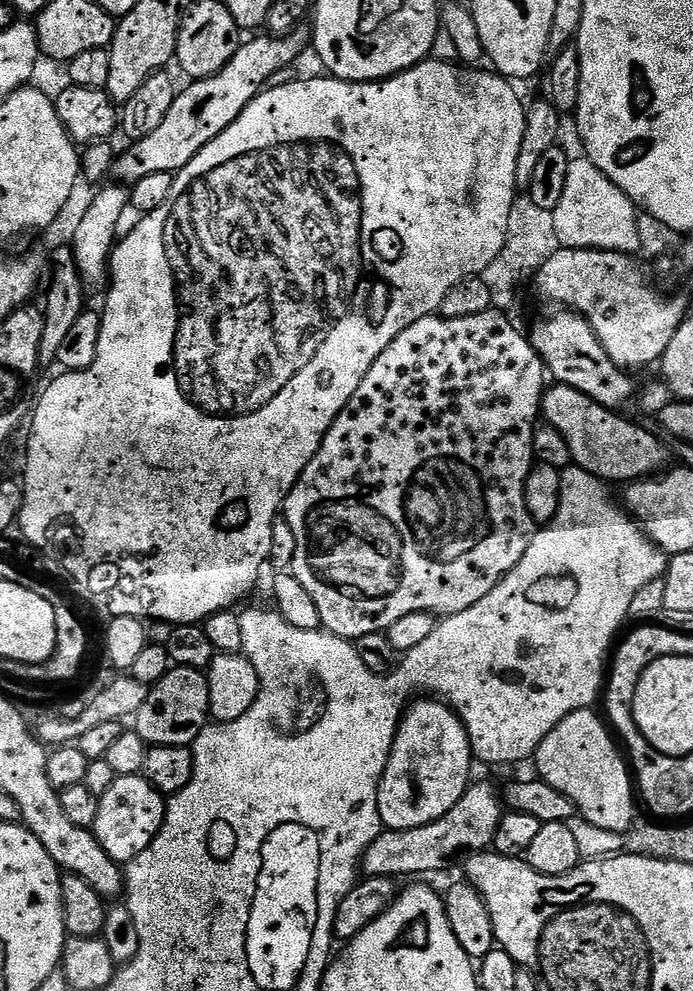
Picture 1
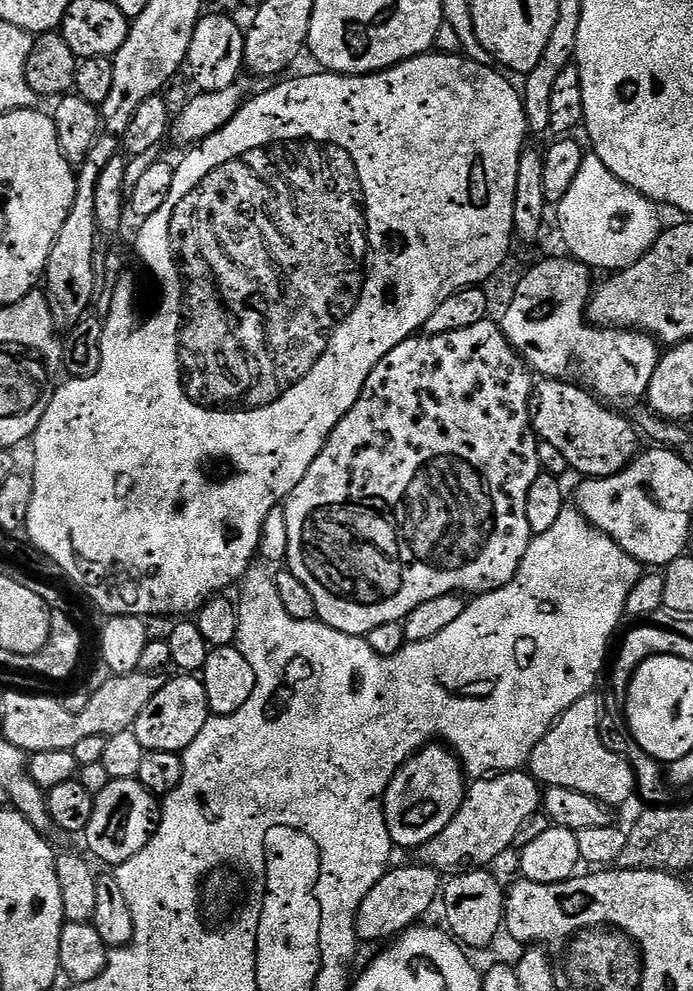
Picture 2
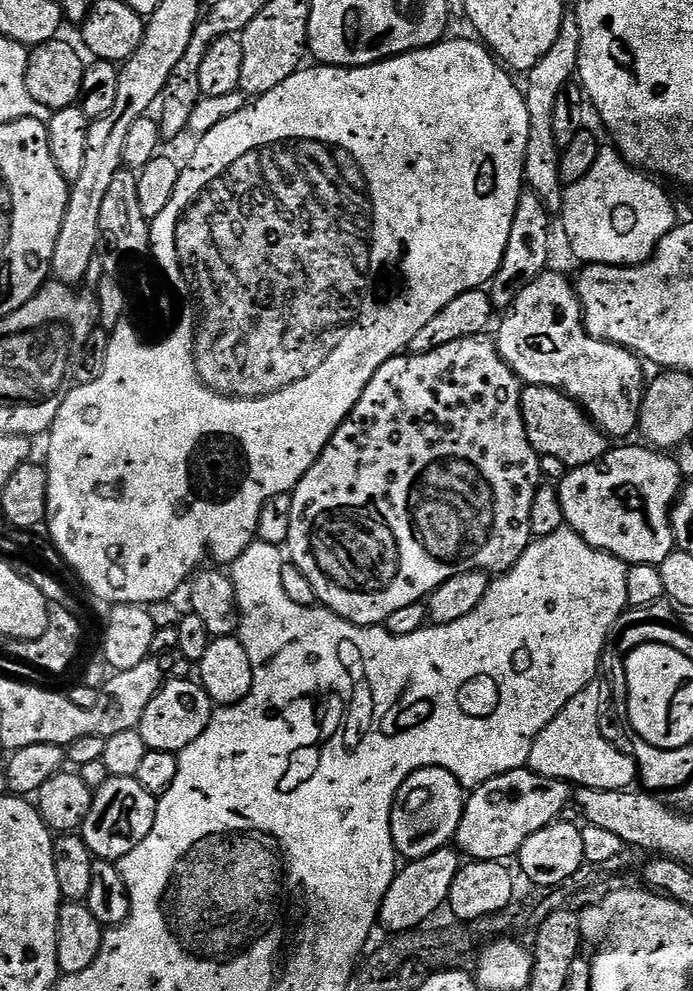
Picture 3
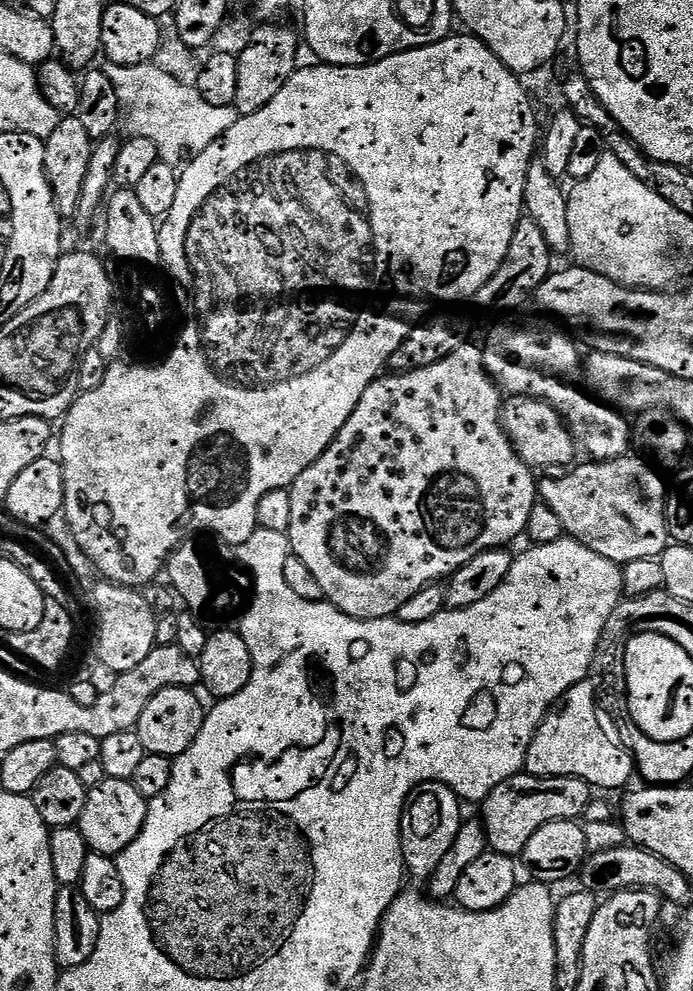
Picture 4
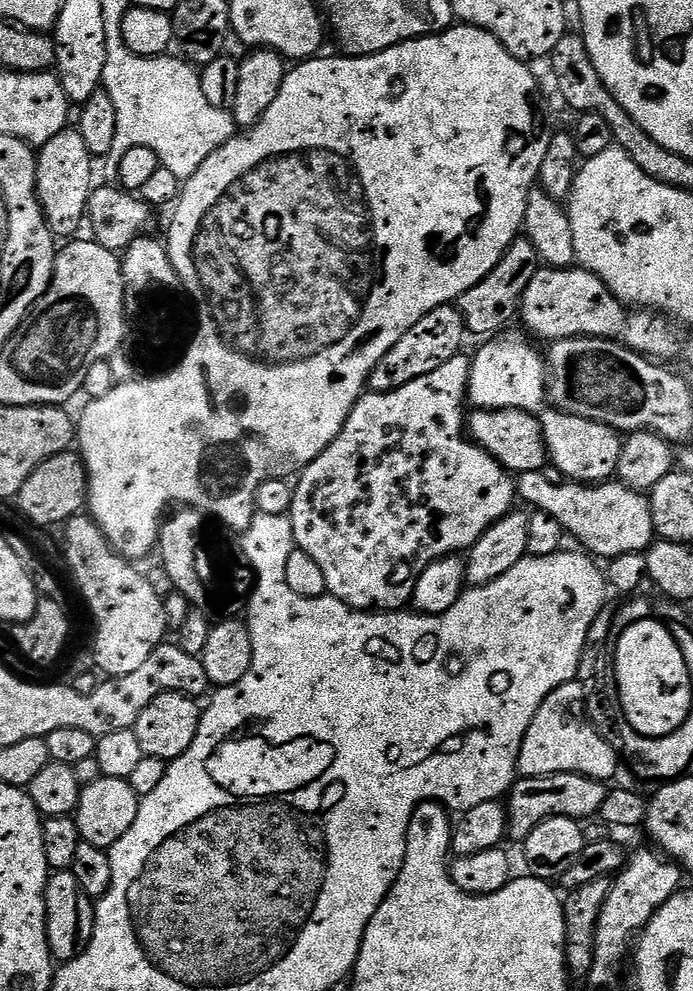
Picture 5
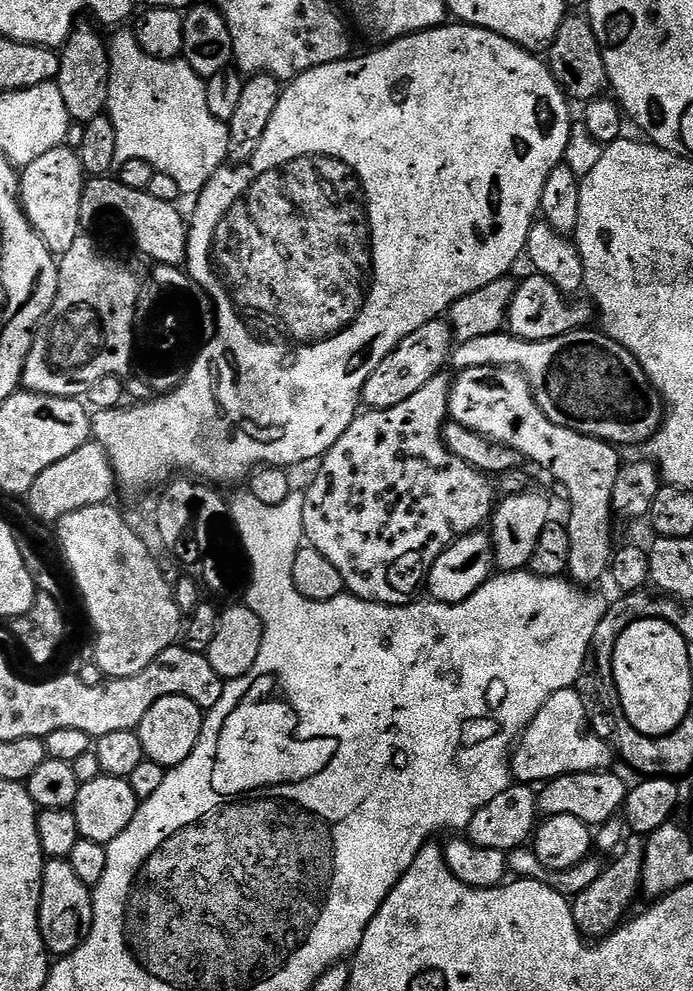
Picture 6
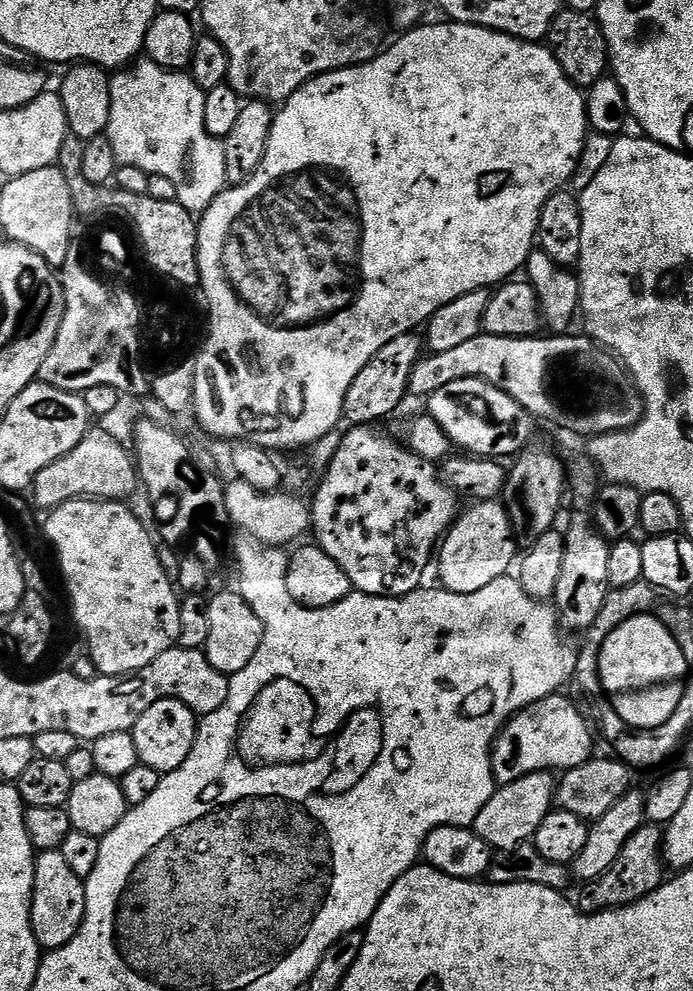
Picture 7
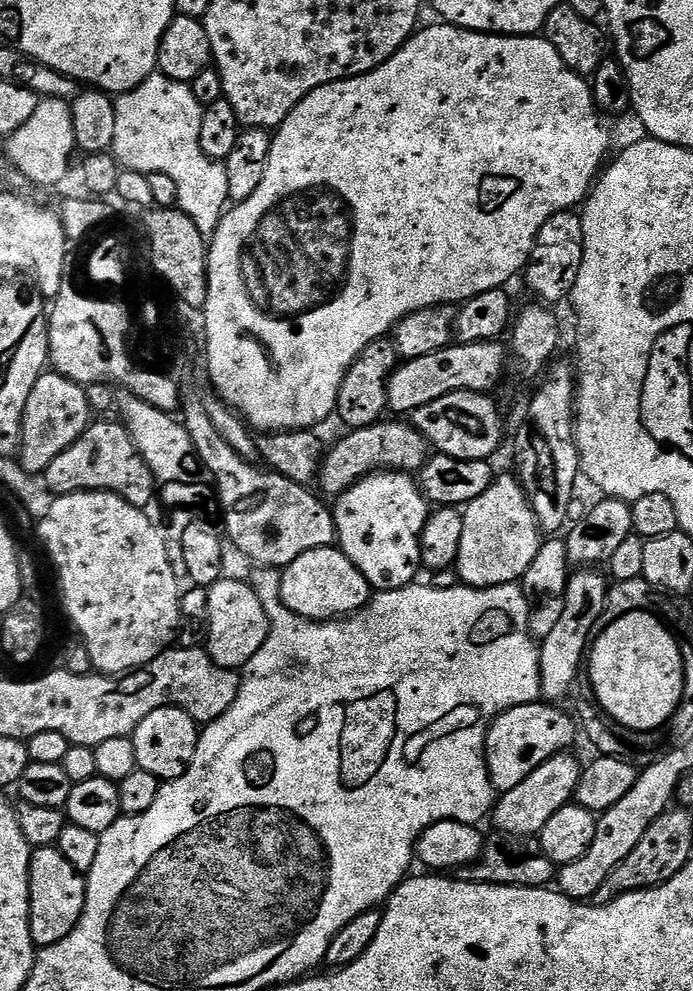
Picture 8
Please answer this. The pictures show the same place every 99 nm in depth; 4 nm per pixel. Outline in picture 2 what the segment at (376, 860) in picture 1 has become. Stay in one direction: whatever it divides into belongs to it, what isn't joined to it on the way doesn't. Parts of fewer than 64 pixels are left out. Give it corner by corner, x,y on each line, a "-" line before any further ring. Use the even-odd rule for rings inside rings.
524,770
497,772
476,778
467,785
464,801
458,814
450,818
450,826
418,850
419,863
441,874
455,874
465,870
484,870
504,851
515,845
518,830
526,818
542,808
542,788
535,776

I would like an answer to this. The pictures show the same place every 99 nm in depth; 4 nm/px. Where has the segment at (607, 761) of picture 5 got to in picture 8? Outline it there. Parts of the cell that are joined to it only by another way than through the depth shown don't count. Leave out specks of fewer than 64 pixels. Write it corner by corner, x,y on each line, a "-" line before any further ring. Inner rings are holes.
552,702
519,704
492,721
484,739
484,761
490,782
497,793
514,790
514,786
538,770
542,762
571,749
576,736
578,738
578,724
569,713
568,717
560,708
563,707

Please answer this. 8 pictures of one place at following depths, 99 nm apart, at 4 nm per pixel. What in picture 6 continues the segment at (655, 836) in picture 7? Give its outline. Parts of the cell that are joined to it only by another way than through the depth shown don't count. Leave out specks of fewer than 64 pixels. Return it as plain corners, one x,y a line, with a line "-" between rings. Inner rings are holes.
629,835
616,858
617,860
613,864
609,863
605,867
604,873
597,880
590,882
590,886
586,886
586,890
582,890
582,894
578,894
571,901
574,922
578,926
581,936
592,942
602,940
609,933
616,931
621,921
633,911
633,909
631,910
632,903
636,900
636,894
638,896
642,890
644,845
641,837

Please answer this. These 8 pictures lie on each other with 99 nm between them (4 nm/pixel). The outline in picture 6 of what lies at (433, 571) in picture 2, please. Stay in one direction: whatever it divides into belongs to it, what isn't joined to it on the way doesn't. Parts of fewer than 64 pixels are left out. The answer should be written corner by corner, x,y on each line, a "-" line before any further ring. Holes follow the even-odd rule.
441,374
435,376
418,394
406,398
406,402
398,402
398,406
390,406
386,410
364,410
350,422
346,434
334,442
334,446
319,461
320,469
312,480
312,485
304,492
304,509
302,510
302,526
304,527
304,539
307,547
318,550
334,570
342,576
345,589
359,600
369,600
375,604
410,604
413,603
416,591
421,591
432,564
449,548
460,536
467,536
470,532
483,529
489,523
494,511
494,499
492,500
492,484
485,473
479,472
472,464
462,462
444,445
443,430
448,414
448,390
450,387
449,377

